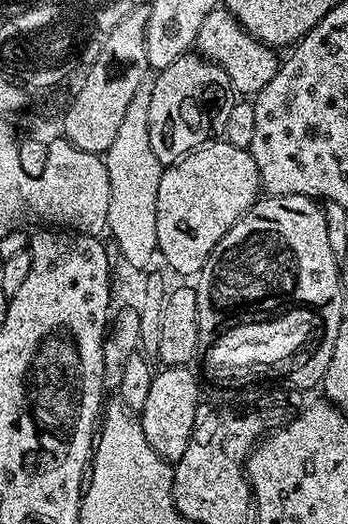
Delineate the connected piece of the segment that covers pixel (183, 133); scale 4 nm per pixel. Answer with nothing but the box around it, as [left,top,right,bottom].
[149,51,235,167]

